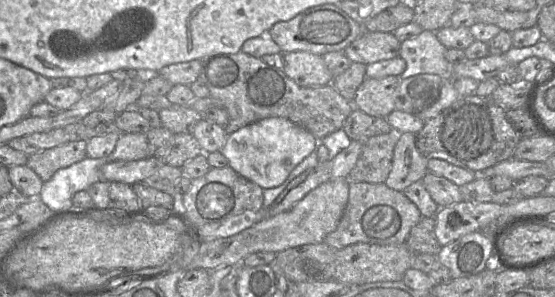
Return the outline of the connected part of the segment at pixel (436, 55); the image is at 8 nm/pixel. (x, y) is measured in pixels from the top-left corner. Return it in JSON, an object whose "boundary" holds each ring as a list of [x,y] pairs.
{"boundary":[[[423,30],[418,36],[400,44],[399,57],[406,62],[401,79],[419,74],[448,76],[450,64],[445,58],[447,48],[433,31]]]}

